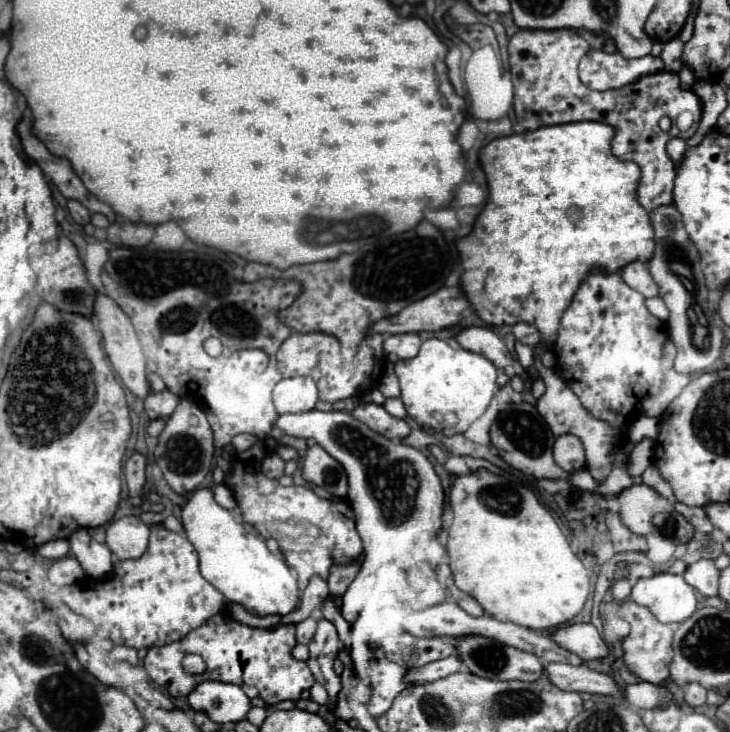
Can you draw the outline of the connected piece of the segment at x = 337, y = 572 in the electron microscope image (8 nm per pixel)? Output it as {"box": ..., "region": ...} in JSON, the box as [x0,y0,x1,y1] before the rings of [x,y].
{"box":[326,554,364,610],"region":[[[364,554],[354,558],[352,564],[336,564],[336,566],[330,568],[326,582],[328,582],[328,588],[330,588],[330,596],[332,596],[338,610],[342,608],[342,596],[348,590],[348,586],[352,584],[352,580],[356,578],[362,562],[364,562]]]}

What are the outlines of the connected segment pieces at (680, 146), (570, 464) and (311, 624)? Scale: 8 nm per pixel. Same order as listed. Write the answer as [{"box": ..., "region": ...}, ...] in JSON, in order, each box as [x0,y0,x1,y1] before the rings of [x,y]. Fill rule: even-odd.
[{"box":[666,138,686,162],"region":[[[672,138],[672,140],[666,144],[666,152],[668,152],[668,156],[670,156],[674,162],[680,162],[684,150],[686,150],[686,140],[682,140],[682,138]]]},{"box":[554,434,584,470],"region":[[[564,434],[564,436],[556,438],[556,442],[554,442],[554,460],[562,470],[576,468],[576,452],[584,452],[582,442],[576,436]],[[570,454],[574,456],[574,460],[568,460]]]},{"box":[296,618,316,644],"region":[[[306,618],[300,624],[296,624],[296,642],[300,644],[308,644],[312,640],[316,632],[316,620],[314,618]]]}]

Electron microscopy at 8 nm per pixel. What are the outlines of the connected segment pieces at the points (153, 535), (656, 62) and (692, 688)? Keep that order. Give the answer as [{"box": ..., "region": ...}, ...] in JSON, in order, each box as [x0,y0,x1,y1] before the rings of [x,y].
[{"box":[62,524,224,648],"region":[[[162,524],[150,526],[150,542],[144,556],[114,562],[114,574],[106,580],[64,586],[62,600],[72,612],[92,620],[98,636],[132,648],[176,642],[204,624],[204,620],[222,612],[224,606],[224,596],[202,578],[198,554],[188,538],[166,530]]]},{"box":[580,50,664,90],"region":[[[590,50],[580,60],[580,80],[592,90],[620,88],[640,80],[642,76],[656,74],[662,70],[664,70],[662,58],[656,58],[656,56],[626,60],[618,52],[608,54],[608,52]]]},{"box":[684,684,706,708],"region":[[[688,684],[688,686],[684,688],[684,702],[686,702],[690,708],[704,706],[704,702],[706,702],[706,688],[702,688],[700,684]]]}]

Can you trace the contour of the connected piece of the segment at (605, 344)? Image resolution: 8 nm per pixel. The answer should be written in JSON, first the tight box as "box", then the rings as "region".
{"box":[552,268,706,432],"region":[[[592,268],[592,272],[588,272],[588,276],[584,278],[584,284],[580,284],[580,288],[576,290],[576,296],[572,298],[572,304],[566,308],[566,312],[564,312],[564,316],[562,316],[562,320],[560,320],[558,338],[556,338],[556,342],[552,344],[552,352],[556,354],[556,370],[560,372],[560,376],[562,376],[564,382],[568,384],[568,388],[572,388],[572,392],[576,392],[578,400],[584,404],[584,408],[586,408],[588,412],[592,412],[592,416],[596,416],[598,420],[604,420],[606,424],[612,424],[612,428],[620,428],[622,432],[626,432],[628,426],[630,426],[638,416],[645,415],[660,419],[660,416],[668,410],[668,406],[682,394],[682,390],[684,390],[692,380],[696,380],[698,376],[706,374],[706,372],[700,372],[700,374],[680,374],[680,372],[674,370],[674,360],[676,356],[674,356],[672,360],[666,360],[666,358],[664,358],[664,342],[666,342],[666,338],[670,338],[670,335],[668,335],[668,323],[664,324],[664,322],[660,322],[658,318],[654,318],[654,316],[648,312],[646,300],[648,300],[648,298],[645,298],[642,294],[638,294],[638,292],[632,290],[630,286],[626,286],[626,284],[620,280],[618,272],[616,272],[616,274],[610,274],[610,272],[604,272],[604,268]]]}

